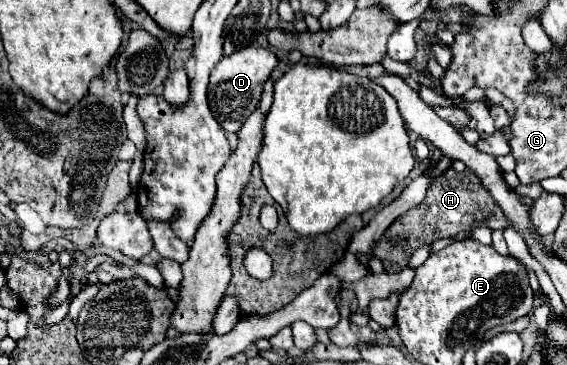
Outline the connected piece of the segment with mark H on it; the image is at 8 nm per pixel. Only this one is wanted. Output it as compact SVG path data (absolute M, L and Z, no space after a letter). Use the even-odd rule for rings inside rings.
M446 170L428 188L428 194L420 206L408 210L386 228L386 232L376 242L370 256L380 258L384 264L384 270L388 274L394 274L406 268L408 258L412 256L414 250L428 246L440 238L456 236L458 232L470 232L472 228L478 228L478 226L488 226L490 230L504 230L508 222L500 206L496 206L494 198L488 194L488 190L480 184L480 180L470 170L464 170L464 172Z

